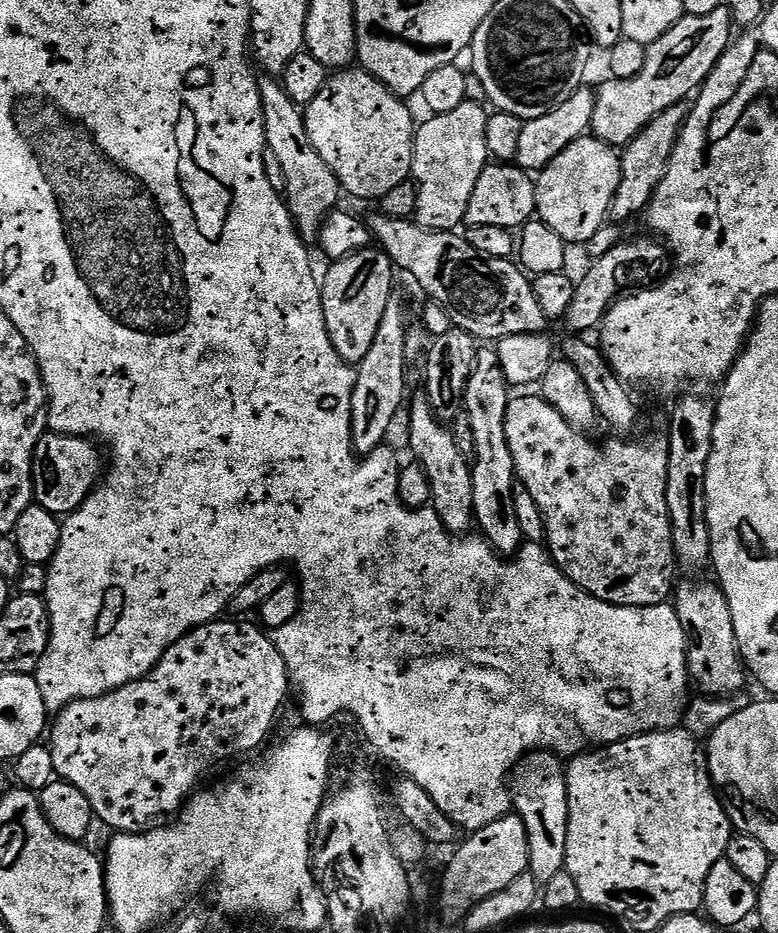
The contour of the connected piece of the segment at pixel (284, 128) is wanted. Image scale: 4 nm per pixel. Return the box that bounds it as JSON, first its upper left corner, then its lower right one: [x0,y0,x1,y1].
[259,74,342,241]

